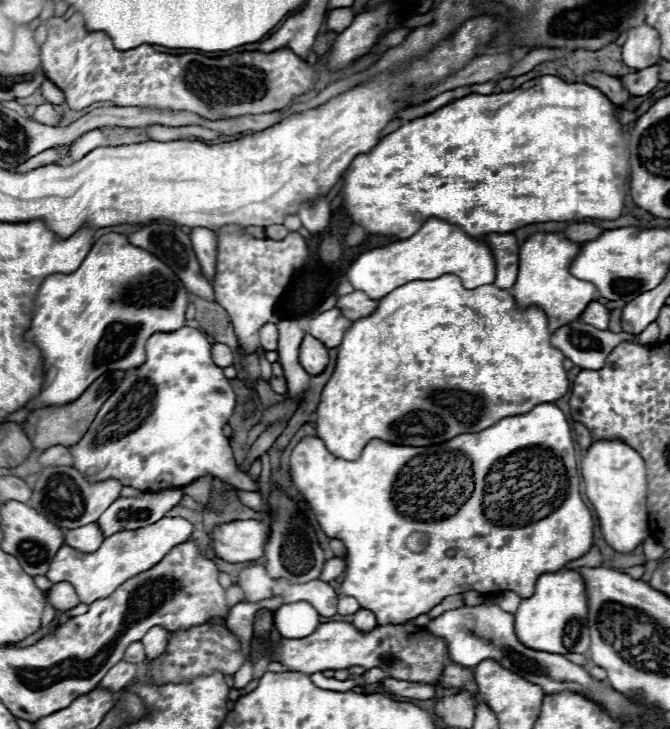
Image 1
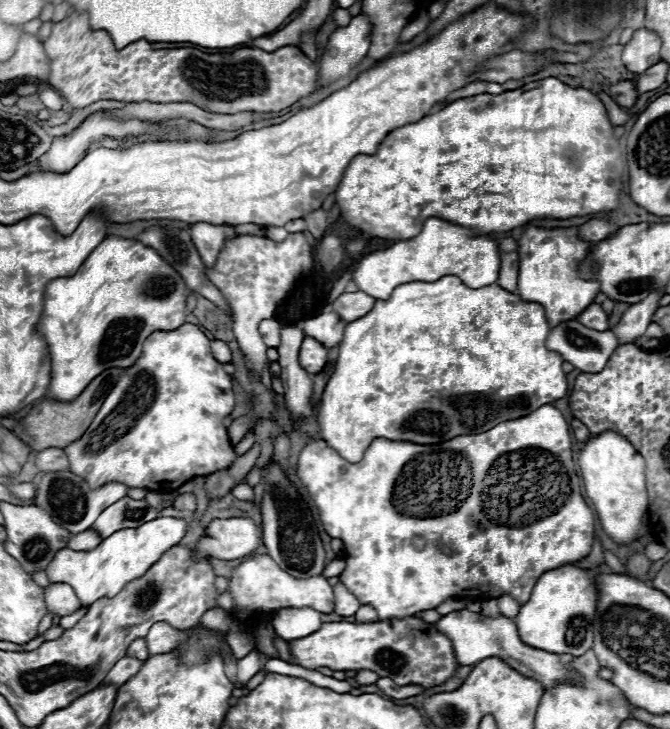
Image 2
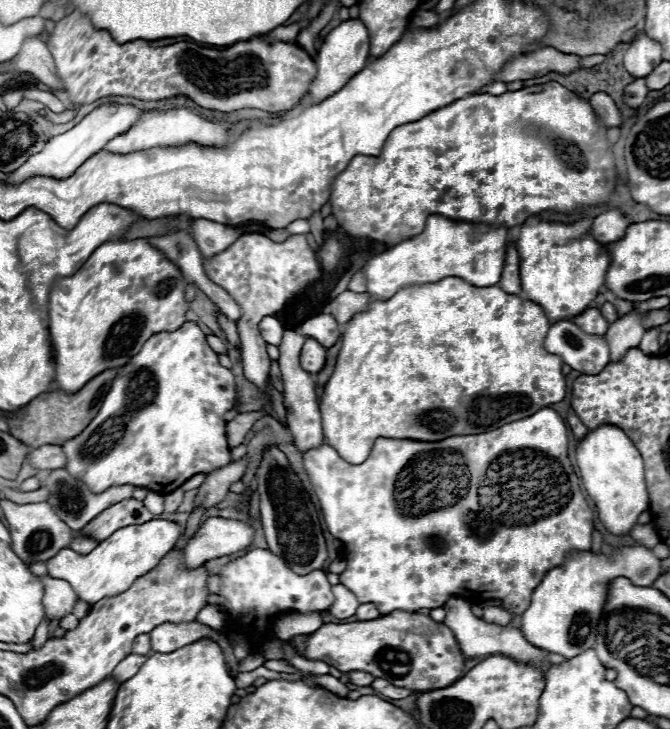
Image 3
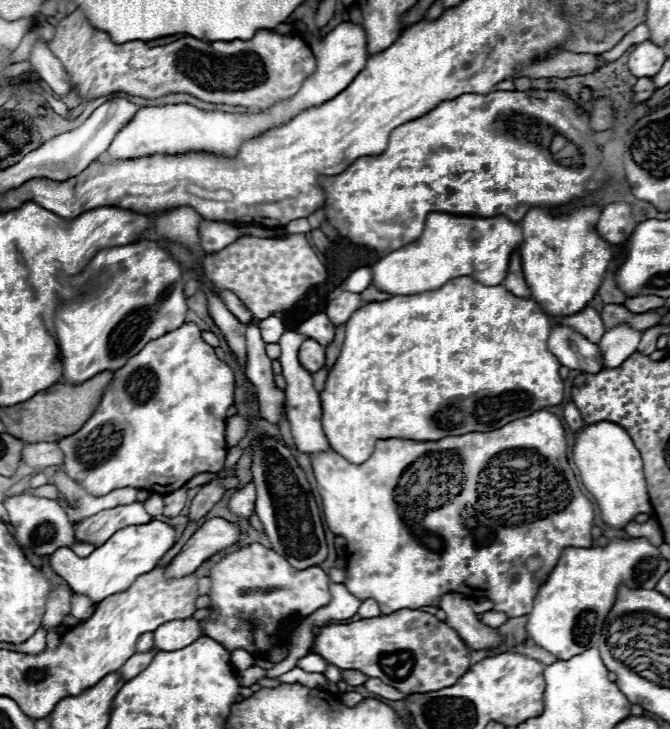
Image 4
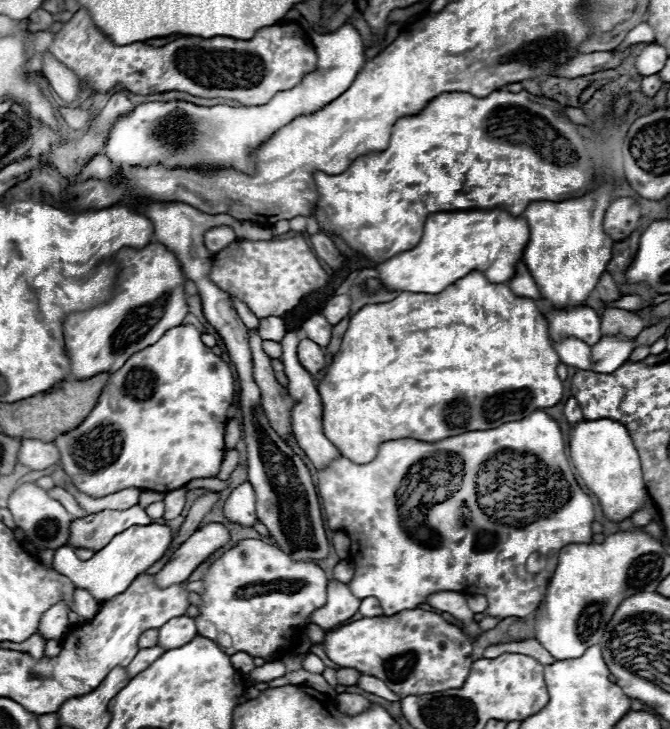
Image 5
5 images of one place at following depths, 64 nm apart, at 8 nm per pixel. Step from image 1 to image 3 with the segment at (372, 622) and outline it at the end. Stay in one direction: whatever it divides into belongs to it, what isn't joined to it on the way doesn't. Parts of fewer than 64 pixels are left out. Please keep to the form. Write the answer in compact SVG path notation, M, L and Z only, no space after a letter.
M366 602L366 604L360 604L356 616L358 616L358 620L374 620L380 616L380 612L372 602Z

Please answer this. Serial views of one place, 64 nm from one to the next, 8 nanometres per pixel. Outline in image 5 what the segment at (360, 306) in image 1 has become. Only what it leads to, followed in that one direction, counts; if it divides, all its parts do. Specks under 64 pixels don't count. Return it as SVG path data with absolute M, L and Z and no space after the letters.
M342 294L342 296L334 296L326 302L322 314L330 324L338 324L338 320L342 320L342 316L346 316L346 312L350 312L350 296Z

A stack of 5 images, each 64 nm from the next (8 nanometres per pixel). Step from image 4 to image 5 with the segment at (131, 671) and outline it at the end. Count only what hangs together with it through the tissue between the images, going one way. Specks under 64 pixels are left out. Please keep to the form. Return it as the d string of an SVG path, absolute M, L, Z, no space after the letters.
M154 646L154 648L142 648L142 650L136 654L136 658L128 664L128 672L130 672L130 676L136 676L138 672L146 670L154 660L158 660L158 656L162 656L162 652L166 652L166 650L160 648L160 646Z

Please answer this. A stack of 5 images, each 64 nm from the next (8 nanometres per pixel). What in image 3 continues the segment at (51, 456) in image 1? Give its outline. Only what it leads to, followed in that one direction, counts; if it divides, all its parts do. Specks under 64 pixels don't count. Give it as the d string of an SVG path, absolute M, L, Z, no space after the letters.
M44 444L28 452L28 462L38 470L58 470L66 466L66 456L60 446Z

